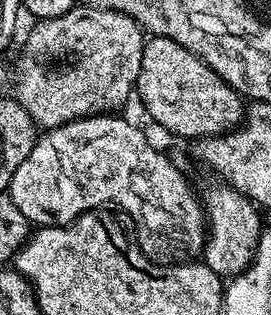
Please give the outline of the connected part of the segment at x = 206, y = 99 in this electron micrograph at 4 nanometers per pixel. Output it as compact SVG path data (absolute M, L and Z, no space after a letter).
M150 36L142 45L136 96L142 99L147 114L164 131L171 132L174 136L221 136L238 127L244 115L244 100L236 89L230 88L228 82L224 82L224 78L220 78L216 70L212 70L204 61L196 58L196 54L184 50L180 42L172 42L172 38L163 36Z

